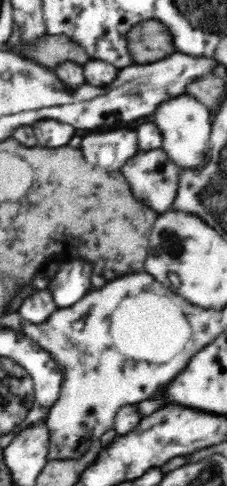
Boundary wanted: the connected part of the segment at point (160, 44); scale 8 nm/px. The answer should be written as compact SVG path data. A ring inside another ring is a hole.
M144 20L127 33L133 64L144 65L167 58L176 50L170 30L160 20Z

